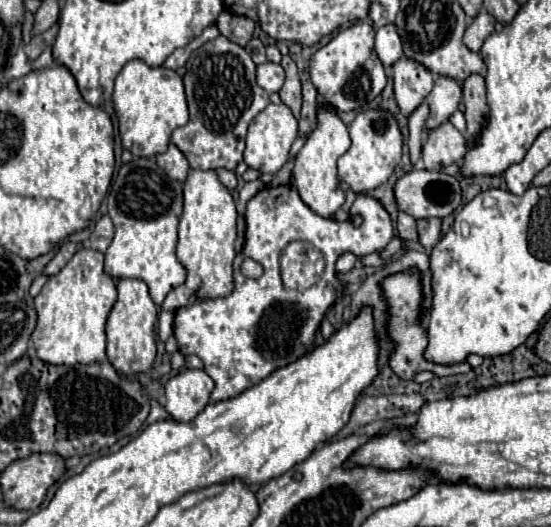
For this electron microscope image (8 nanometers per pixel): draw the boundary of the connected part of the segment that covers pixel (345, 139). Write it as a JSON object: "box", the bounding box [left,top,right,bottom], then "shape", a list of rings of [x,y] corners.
{"box":[294,111,350,219],"shape":[[[322,111],[318,115],[318,127],[308,135],[306,145],[302,151],[296,155],[294,163],[294,179],[296,179],[296,189],[300,193],[300,199],[320,217],[324,219],[334,219],[334,213],[344,205],[344,191],[338,185],[338,175],[336,175],[336,161],[340,155],[344,155],[350,147],[350,135],[346,125],[340,121],[336,111]]]}

